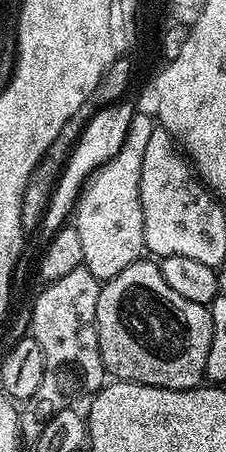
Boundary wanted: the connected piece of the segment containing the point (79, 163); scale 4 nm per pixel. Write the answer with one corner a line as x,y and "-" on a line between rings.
124,98
103,106
87,122
81,136
78,137
73,152
70,153
53,192
50,194
49,204
46,206
42,220
39,223
39,235
42,234
44,238
50,238
53,237
56,231
62,229
71,217
82,187
85,186
90,175
120,150
120,146
124,142
124,136
127,135
128,125
130,125
136,113
136,107
127,100

